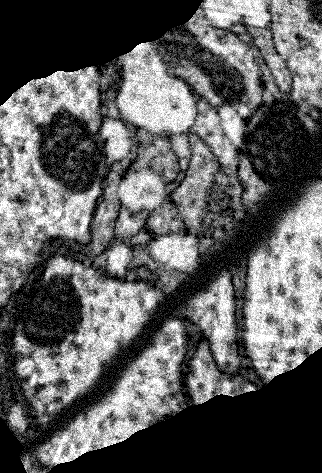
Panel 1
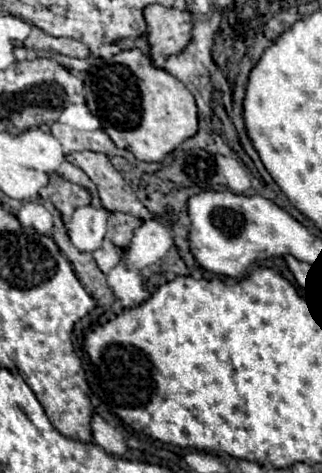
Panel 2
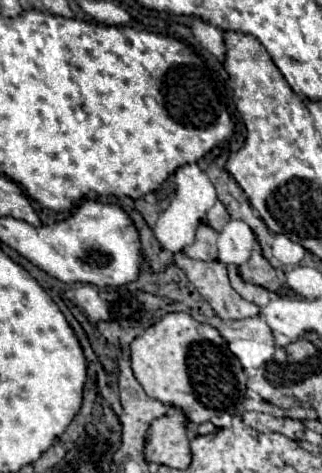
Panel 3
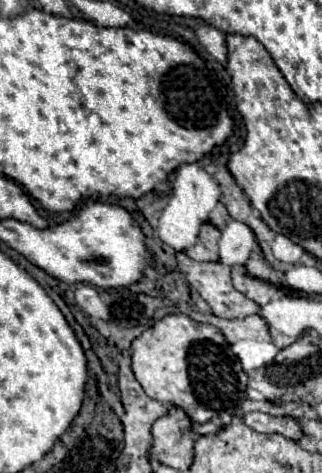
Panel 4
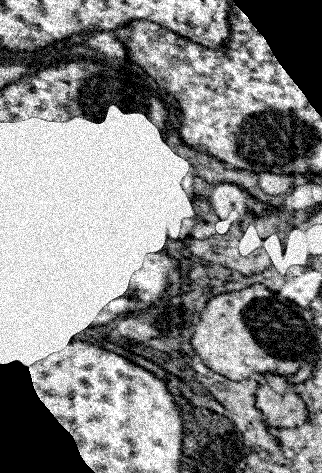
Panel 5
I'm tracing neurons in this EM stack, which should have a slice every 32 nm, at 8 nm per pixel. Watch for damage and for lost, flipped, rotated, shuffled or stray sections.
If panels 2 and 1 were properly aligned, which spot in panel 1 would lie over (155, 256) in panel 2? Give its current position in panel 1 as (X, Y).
(162, 261)

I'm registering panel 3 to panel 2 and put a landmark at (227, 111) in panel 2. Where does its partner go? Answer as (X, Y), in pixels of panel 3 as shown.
(101, 365)

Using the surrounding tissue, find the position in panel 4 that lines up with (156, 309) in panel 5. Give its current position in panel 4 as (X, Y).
(119, 296)

